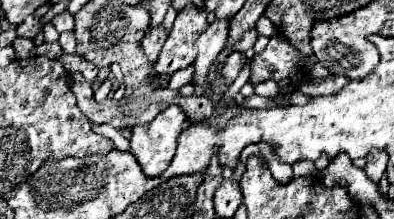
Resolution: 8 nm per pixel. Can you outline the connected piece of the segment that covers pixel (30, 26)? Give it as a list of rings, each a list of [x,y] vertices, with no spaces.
[[[26,17],[24,19],[24,23],[20,23],[20,25],[16,25],[16,31],[18,31],[18,35],[20,37],[28,37],[28,39],[34,39],[36,37],[36,33],[42,29],[42,25],[40,25],[40,21],[38,21],[38,17]]]

